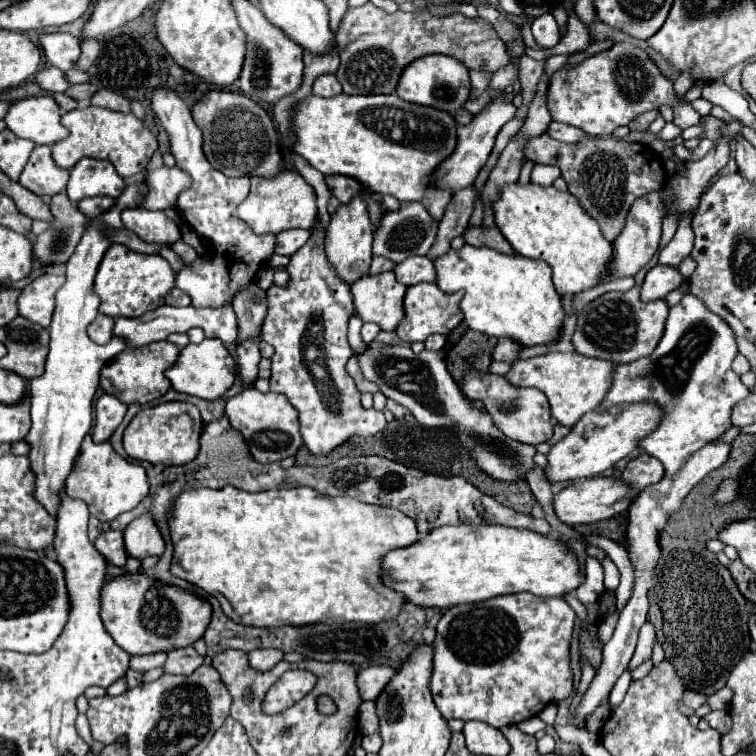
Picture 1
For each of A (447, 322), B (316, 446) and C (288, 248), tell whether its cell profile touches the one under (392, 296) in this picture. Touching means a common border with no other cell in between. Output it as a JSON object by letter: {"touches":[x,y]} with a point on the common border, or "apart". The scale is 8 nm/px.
{"A":{"touches":[403,309]},"B":{"touches":[353,298]},"C":"apart"}

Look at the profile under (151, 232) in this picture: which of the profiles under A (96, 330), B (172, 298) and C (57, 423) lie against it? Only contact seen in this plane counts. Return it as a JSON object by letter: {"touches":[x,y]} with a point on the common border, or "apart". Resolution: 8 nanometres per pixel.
{"A":"apart","B":"apart","C":{"touches":[122,211]}}

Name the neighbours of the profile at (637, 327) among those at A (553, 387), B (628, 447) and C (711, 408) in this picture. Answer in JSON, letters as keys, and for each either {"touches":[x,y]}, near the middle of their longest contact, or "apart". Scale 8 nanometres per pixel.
{"A":{"touches":[595,357]},"B":"apart","C":{"touches":[656,345]}}

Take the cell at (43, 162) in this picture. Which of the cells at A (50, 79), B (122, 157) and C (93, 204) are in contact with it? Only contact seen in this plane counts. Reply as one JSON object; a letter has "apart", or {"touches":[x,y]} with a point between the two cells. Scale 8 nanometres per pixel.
{"A":"apart","B":{"touches":[55,162]},"C":"apart"}

